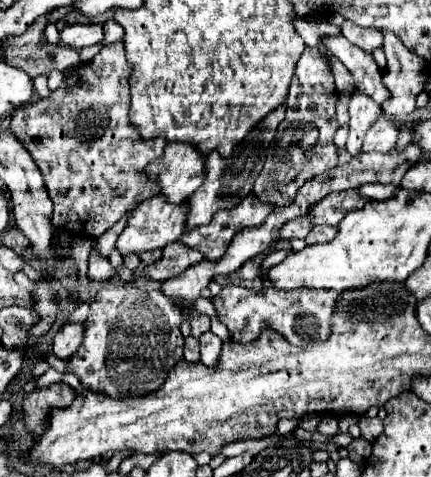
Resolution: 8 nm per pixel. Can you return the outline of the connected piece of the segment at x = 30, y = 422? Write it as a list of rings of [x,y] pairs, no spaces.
[[[52,384],[48,388],[40,388],[32,394],[26,394],[22,406],[26,432],[32,436],[42,434],[42,426],[46,426],[46,414],[50,414],[50,410],[70,406],[74,396],[76,392],[66,384]]]

